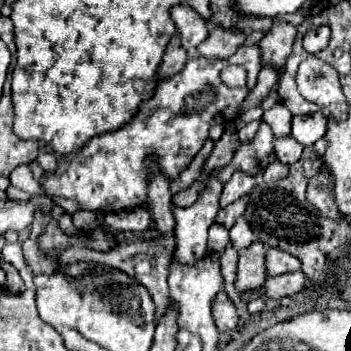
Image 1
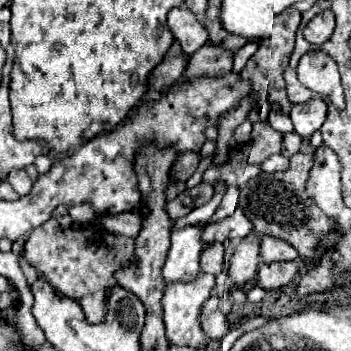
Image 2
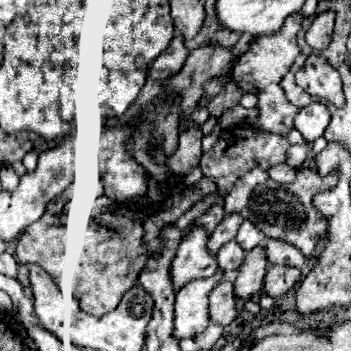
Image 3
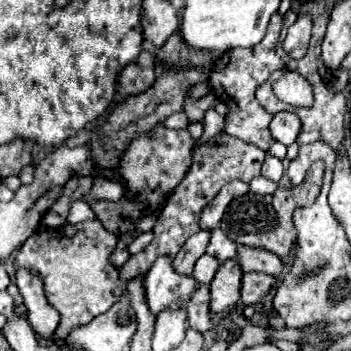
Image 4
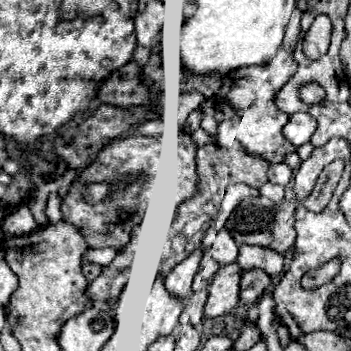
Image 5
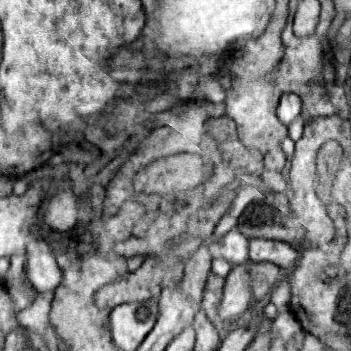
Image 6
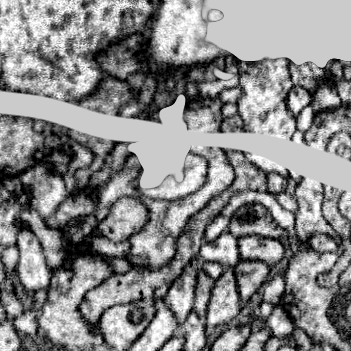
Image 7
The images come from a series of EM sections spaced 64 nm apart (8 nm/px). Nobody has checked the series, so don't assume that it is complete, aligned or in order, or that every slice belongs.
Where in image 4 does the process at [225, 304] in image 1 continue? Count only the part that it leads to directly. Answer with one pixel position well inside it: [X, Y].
[198, 308]

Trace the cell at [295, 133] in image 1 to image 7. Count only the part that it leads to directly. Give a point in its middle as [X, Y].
[299, 98]

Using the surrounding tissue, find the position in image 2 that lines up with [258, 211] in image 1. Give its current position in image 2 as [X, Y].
[258, 198]

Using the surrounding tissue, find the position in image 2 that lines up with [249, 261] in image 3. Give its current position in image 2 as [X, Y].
[237, 254]

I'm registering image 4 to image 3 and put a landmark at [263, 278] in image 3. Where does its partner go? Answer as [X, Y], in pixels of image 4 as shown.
[242, 287]

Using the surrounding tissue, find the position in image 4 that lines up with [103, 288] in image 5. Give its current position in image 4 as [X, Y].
[127, 282]

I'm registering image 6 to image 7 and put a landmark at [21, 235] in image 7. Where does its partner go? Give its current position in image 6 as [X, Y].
[28, 239]

